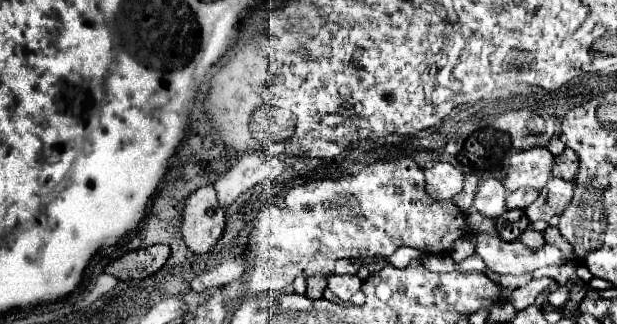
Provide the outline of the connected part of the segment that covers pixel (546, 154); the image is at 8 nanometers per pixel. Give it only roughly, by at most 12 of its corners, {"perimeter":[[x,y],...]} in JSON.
{"perimeter":[[545,147],[511,157],[503,185],[541,189],[551,179],[555,157]]}

